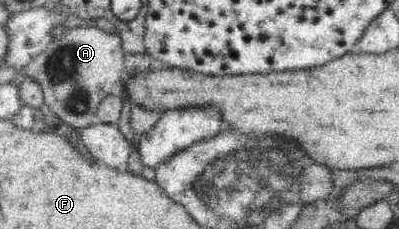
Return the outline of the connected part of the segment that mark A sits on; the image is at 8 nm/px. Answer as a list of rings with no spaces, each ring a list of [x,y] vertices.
[[[82,26],[68,29],[58,40],[54,39],[44,52],[24,70],[25,78],[32,78],[44,93],[44,104],[47,104],[62,122],[77,128],[79,131],[94,124],[97,110],[103,98],[125,78],[124,49],[122,37],[95,26]]]

